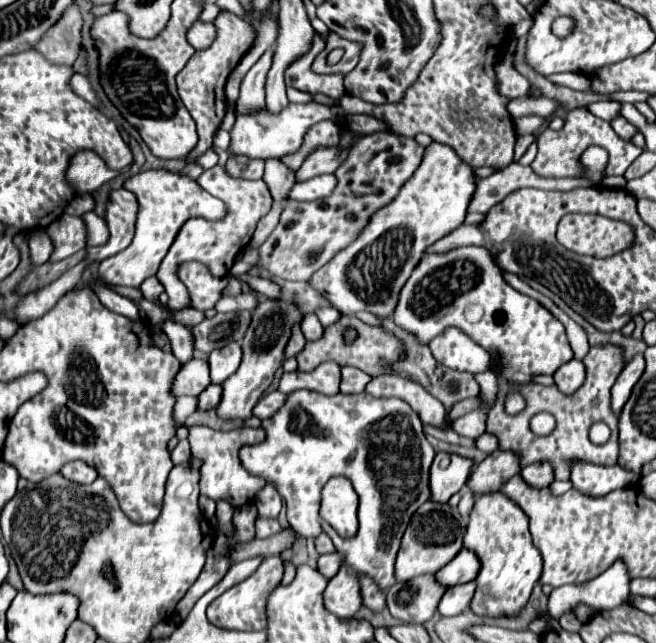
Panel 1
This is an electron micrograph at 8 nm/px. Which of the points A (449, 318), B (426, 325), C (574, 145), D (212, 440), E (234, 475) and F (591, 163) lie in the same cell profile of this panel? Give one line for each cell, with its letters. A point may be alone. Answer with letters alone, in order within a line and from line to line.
A B
C
D E
F

